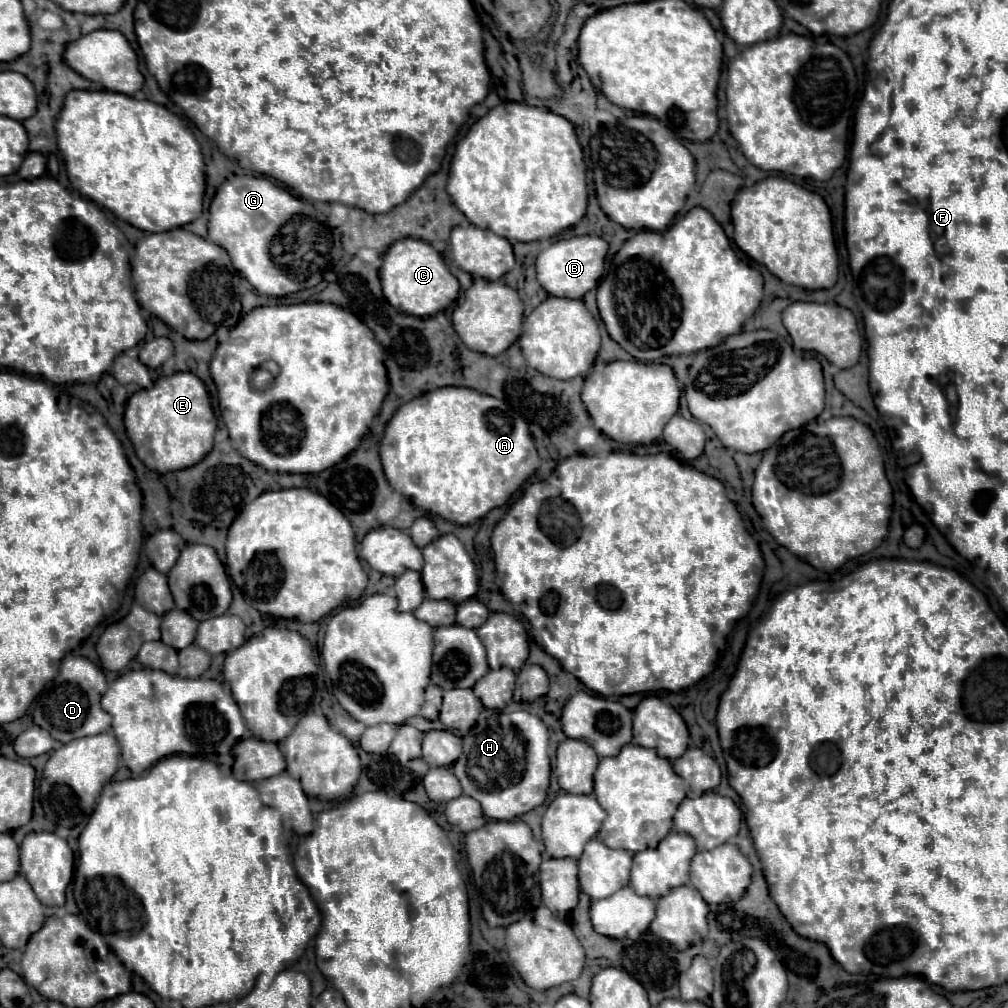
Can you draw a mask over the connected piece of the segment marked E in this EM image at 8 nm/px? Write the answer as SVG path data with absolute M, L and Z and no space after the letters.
M173 373L161 377L151 389L135 391L127 401L123 421L137 457L149 469L159 473L199 463L213 449L213 437L217 431L207 389L193 373Z

